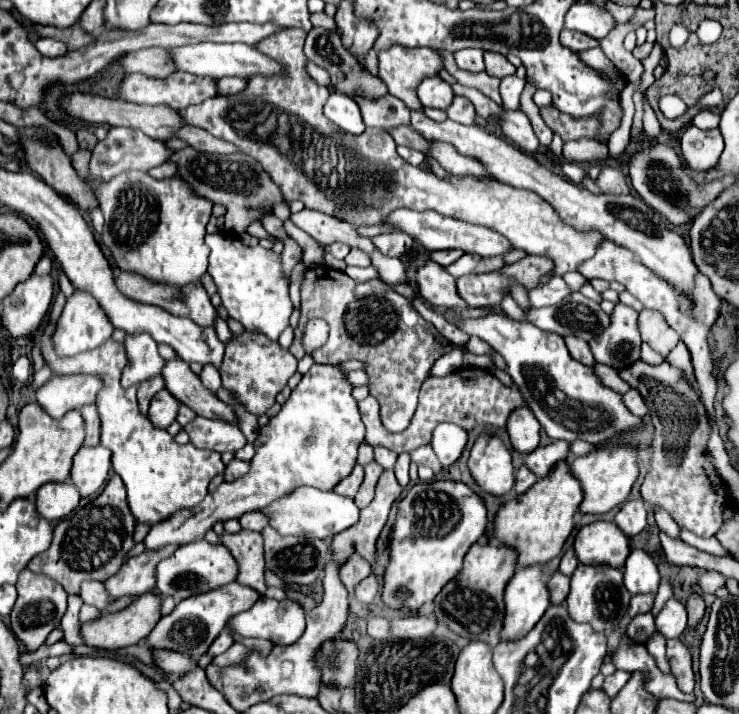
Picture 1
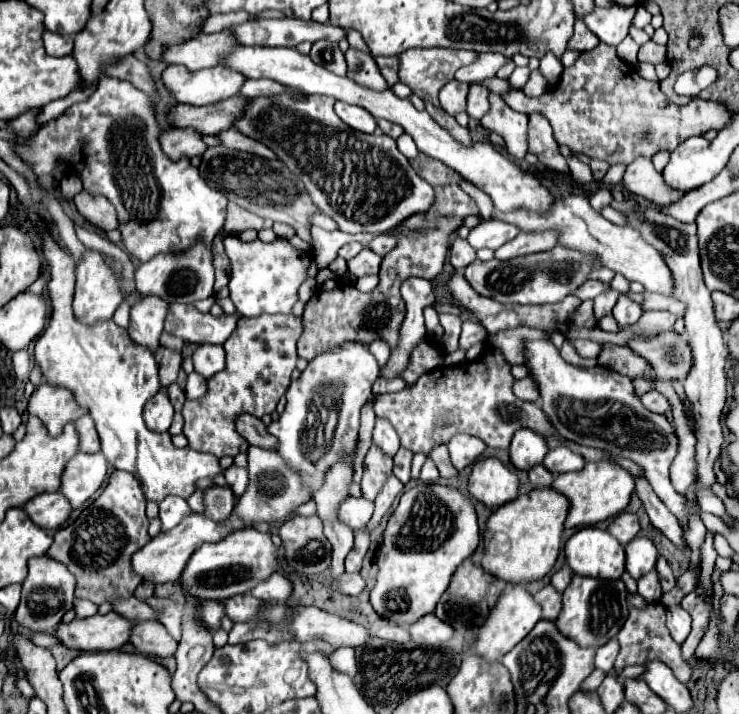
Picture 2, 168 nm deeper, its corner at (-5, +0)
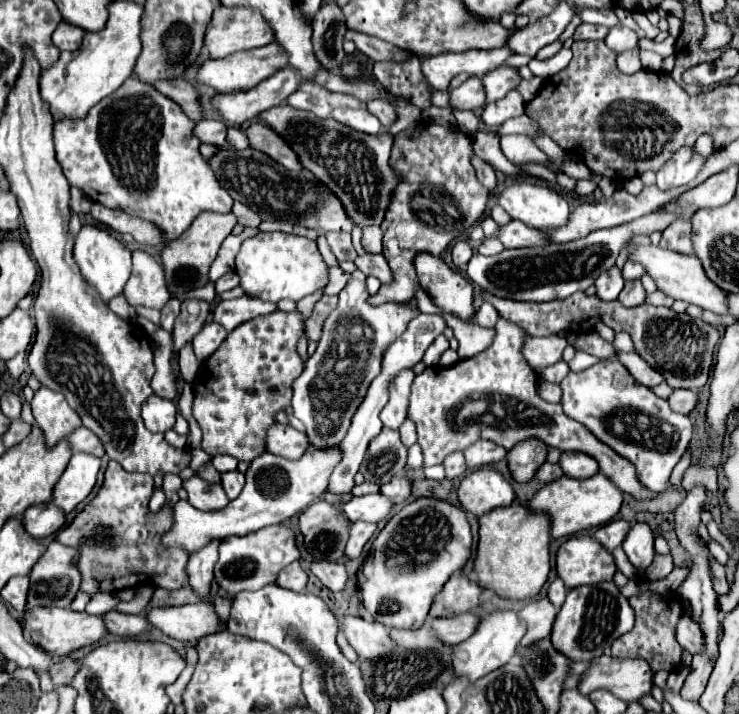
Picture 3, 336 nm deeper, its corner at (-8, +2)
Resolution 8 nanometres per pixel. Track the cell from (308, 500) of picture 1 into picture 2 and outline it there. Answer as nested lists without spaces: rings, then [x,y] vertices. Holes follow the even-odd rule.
[[[347,497],[339,503],[337,519],[351,529],[363,529],[373,515],[373,503],[363,497]]]

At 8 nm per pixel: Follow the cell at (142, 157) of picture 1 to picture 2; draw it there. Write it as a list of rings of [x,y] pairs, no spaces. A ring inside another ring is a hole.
[[[165,129],[159,133],[159,143],[161,143],[163,153],[171,161],[181,159],[183,155],[185,157],[203,155],[203,151],[207,149],[205,143],[201,141],[201,135],[189,129]]]

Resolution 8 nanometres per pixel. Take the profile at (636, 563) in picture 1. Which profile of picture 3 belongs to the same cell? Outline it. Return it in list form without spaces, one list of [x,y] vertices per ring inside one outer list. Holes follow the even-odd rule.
[[[634,523],[622,541],[622,549],[626,551],[630,563],[636,569],[646,569],[654,557],[654,533],[648,523]]]

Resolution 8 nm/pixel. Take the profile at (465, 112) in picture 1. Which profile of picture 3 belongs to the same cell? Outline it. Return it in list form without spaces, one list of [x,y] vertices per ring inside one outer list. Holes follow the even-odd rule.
[[[500,67],[482,77],[484,87],[486,87],[486,101],[496,101],[502,99],[508,91],[516,89],[518,83],[522,81],[518,67]]]

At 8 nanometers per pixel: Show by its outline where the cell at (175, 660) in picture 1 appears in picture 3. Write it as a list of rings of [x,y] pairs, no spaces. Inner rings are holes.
[[[108,611],[102,615],[102,619],[104,619],[108,633],[128,637],[128,639],[140,635],[148,625],[148,621],[142,615],[126,615],[120,611]]]

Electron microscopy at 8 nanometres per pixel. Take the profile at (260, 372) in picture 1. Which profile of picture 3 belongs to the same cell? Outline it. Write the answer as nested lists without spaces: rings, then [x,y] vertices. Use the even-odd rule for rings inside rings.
[[[276,309],[270,315],[254,317],[244,325],[238,325],[228,337],[220,343],[220,347],[202,361],[200,371],[194,381],[194,417],[202,427],[202,449],[206,453],[232,455],[240,461],[254,461],[266,451],[266,431],[276,423],[276,413],[286,409],[292,401],[292,383],[300,377],[304,363],[296,351],[296,343],[304,333],[304,323],[298,311],[284,313]]]

